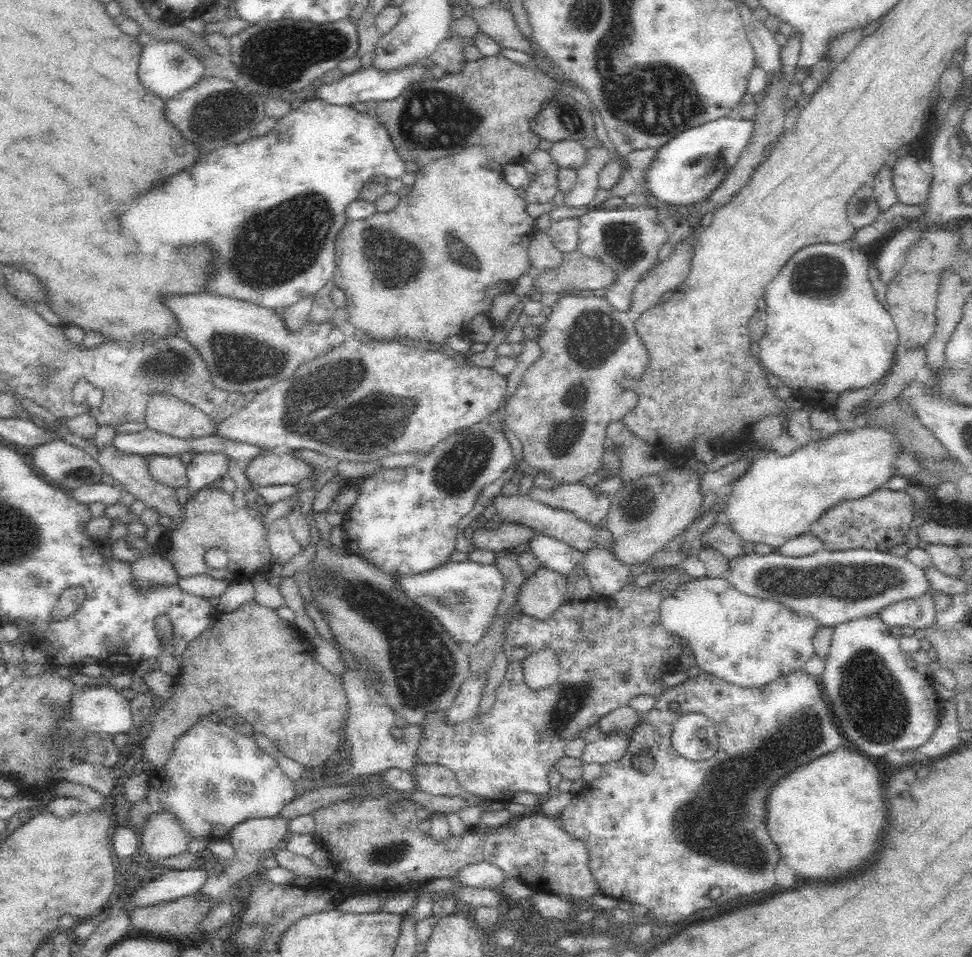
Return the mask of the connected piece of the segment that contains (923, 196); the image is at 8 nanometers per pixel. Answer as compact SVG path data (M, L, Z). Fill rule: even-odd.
M906 154L903 160L893 160L894 166L894 188L897 200L904 205L926 205L930 199L930 188L934 177L932 171L924 166L920 160L914 160L912 154Z

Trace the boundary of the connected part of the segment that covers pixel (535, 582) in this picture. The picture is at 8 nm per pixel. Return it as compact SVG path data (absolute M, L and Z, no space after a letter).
M542 568L534 577L527 579L519 589L517 602L522 609L522 613L535 618L546 618L552 612L555 612L565 601L564 594L570 589L567 576L546 568Z

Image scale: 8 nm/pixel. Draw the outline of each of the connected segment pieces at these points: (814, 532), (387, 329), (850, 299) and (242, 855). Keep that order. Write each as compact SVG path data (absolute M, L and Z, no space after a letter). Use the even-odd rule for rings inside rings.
M880 488L864 496L840 499L831 504L814 520L809 533L822 543L823 549L830 551L866 548L888 553L904 544L912 520L911 500L905 491Z
M479 145L434 160L420 167L412 190L388 212L377 211L366 220L350 220L338 234L337 267L334 282L346 293L348 328L364 332L370 342L378 344L417 340L448 346L450 338L463 336L478 316L488 316L498 296L514 296L518 280L534 275L530 244L539 232L537 219L528 214L529 203L522 190L508 183L504 172L490 168L487 154ZM422 262L422 278L408 278L404 264Z
M830 241L812 244L809 247L801 248L798 250L788 264L775 276L768 284L762 306L767 312L767 324L764 335L762 335L757 343L759 344L759 361L764 369L769 370L774 376L780 379L780 382L786 388L790 388L793 397L798 397L807 405L825 407L831 410L834 407L835 401L844 394L844 392L856 392L856 390L866 390L876 386L880 380L884 380L888 376L888 370L894 366L894 358L896 353L900 350L899 334L894 319L886 308L884 302L878 300L872 282L868 277L871 262L870 258L860 252L859 250L852 249L847 243L831 243Z
M276 815L268 818L250 818L242 824L238 824L232 835L228 837L234 849L234 856L230 860L230 864L222 866L222 870L213 872L210 880L206 882L204 888L200 891L212 893L214 897L220 897L220 900L225 902L231 898L229 894L235 882L238 882L242 877L252 873L255 868L260 867L263 859L273 855L282 846L282 842L292 836L290 832L291 818L284 817L284 815ZM226 868L226 870L224 870Z

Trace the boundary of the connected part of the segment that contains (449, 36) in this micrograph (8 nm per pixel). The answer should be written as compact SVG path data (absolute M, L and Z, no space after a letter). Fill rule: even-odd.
M449 28L440 40L436 50L431 54L436 65L447 75L462 75L467 72L469 61L466 57L466 46L471 42L460 29Z

